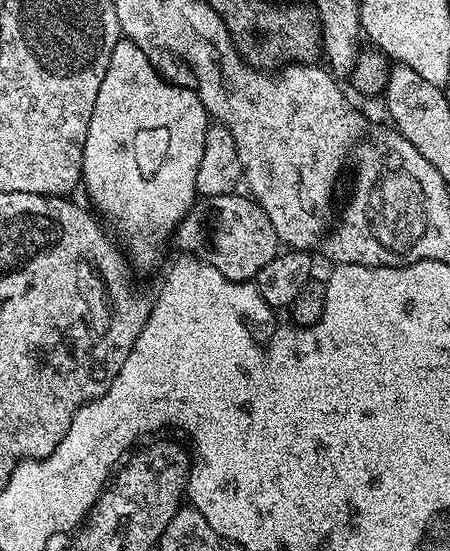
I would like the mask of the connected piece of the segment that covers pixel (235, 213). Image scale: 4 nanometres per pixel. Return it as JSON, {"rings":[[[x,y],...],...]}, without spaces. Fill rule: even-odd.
{"rings":[[[246,194],[212,196],[195,203],[178,224],[176,244],[177,240],[183,253],[197,256],[214,270],[233,277],[250,276],[255,270],[264,270],[280,252],[276,230],[268,215]]]}

